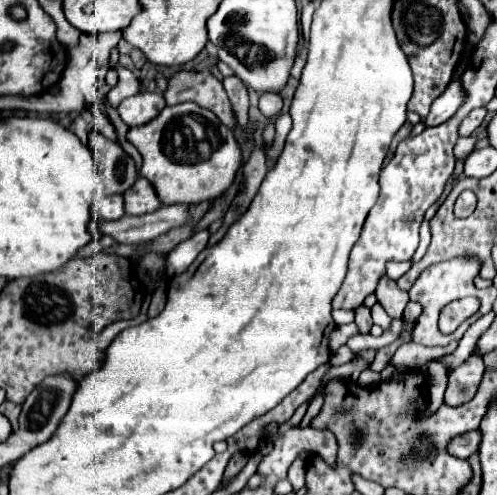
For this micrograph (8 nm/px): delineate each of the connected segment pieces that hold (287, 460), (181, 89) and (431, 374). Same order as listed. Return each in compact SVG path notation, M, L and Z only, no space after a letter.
M291 427L283 435L275 435L273 445L275 451L265 455L257 469L257 473L271 479L285 479L289 465L301 451L321 453L321 457L325 457L329 465L333 465L337 457L337 441L333 441L333 433L329 433L327 429Z
M209 71L175 73L169 79L165 99L167 99L167 105L193 101L193 103L213 111L227 127L235 125L235 115L233 115L231 103L227 99L227 93L223 89L221 81L217 81Z
M432 359L421 367L429 380L429 393L431 405L429 406L426 416L436 413L443 403L444 393L448 383L448 374L443 365L437 360Z

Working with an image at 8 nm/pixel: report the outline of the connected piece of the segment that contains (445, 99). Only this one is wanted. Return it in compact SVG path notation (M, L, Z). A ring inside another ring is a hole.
M455 79L453 83L449 83L445 93L441 97L437 97L437 101L433 101L431 111L423 121L425 127L435 127L435 125L441 125L443 121L447 121L459 109L463 99L465 99L465 91L461 87L461 79Z

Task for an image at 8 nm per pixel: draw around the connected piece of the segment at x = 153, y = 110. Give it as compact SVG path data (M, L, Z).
M139 93L129 99L123 99L117 111L129 127L135 127L135 125L145 125L147 121L157 117L163 107L165 99L161 93Z

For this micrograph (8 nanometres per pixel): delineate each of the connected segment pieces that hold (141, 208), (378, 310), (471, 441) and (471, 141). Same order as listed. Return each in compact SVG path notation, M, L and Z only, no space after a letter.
M139 177L133 183L133 187L125 191L123 201L125 201L125 213L127 215L145 215L145 213L155 211L161 205L153 185L149 181L145 181L143 177Z
M377 303L373 309L371 309L371 316L373 323L383 327L385 331L391 327L392 319L389 318L388 314L385 313L385 309L383 309L379 303Z
M469 431L469 433L465 433L465 435L455 437L455 439L449 443L449 453L455 453L455 457L467 459L469 455L473 455L473 453L477 451L479 441L481 441L481 433L479 433L479 431Z
M461 137L461 139L457 141L457 145L455 145L455 157L461 159L461 157L469 155L469 153L475 149L475 143L477 143L475 137Z

